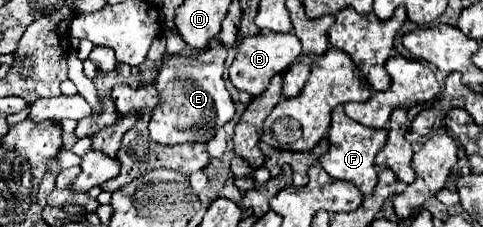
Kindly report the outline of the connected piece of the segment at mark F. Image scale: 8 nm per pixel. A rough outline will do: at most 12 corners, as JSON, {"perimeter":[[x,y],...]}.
{"perimeter":[[331,114],[329,152],[319,160],[363,194],[377,184],[375,156],[387,130]]}

